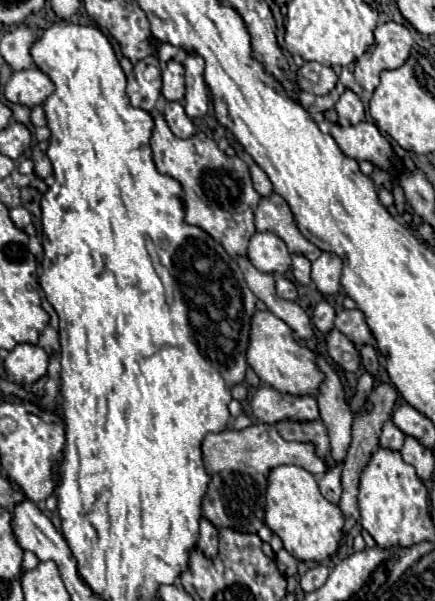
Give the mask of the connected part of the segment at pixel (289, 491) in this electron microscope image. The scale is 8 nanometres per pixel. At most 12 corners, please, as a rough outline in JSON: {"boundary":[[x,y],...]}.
{"boundary":[[278,466],[266,526],[302,562],[332,558],[344,514],[314,474]]}

